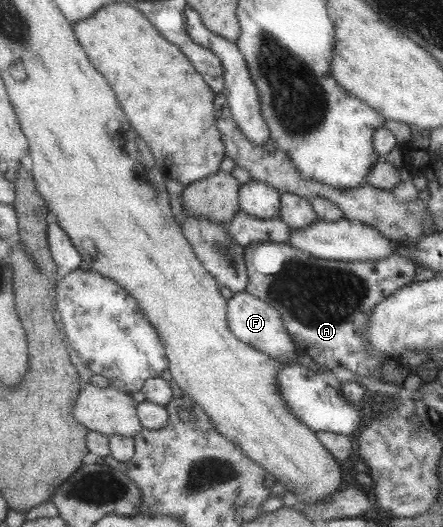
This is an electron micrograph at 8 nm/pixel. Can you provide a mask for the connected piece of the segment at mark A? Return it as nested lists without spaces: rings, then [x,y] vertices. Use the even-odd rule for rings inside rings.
[[[255,241],[248,244],[243,249],[243,260],[247,269],[244,292],[265,301],[279,312],[296,353],[308,355],[319,366],[327,367],[327,370],[343,367],[352,374],[365,378],[376,378],[376,369],[392,360],[390,356],[378,354],[368,346],[365,325],[376,303],[390,296],[396,289],[414,281],[416,265],[411,260],[396,254],[387,255],[381,260],[368,261],[318,259],[290,247],[287,243],[272,241]]]

